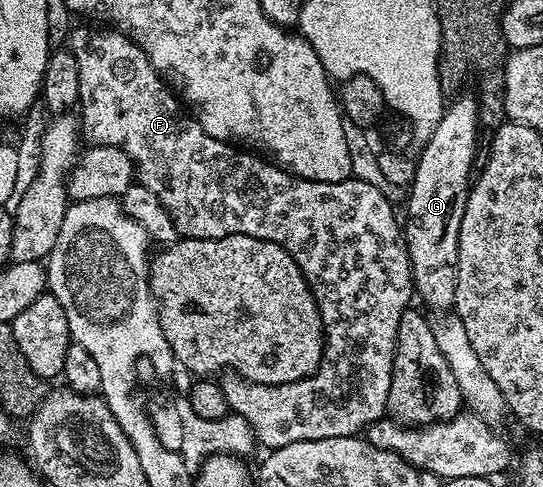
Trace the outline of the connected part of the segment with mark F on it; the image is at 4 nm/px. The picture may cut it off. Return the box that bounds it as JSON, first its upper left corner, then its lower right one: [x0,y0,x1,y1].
[69,25,413,449]

